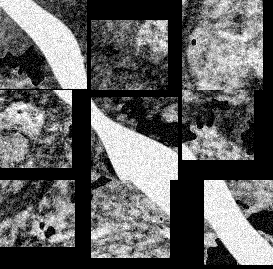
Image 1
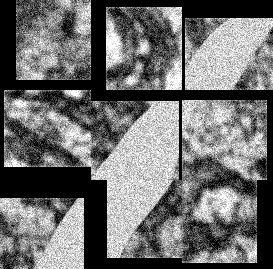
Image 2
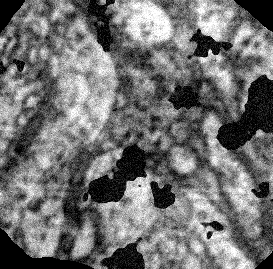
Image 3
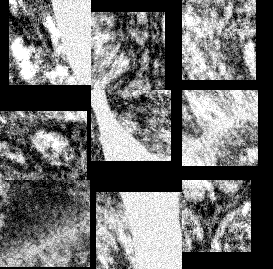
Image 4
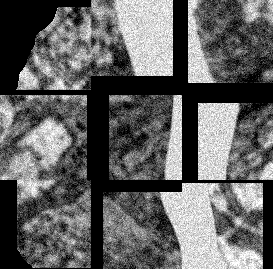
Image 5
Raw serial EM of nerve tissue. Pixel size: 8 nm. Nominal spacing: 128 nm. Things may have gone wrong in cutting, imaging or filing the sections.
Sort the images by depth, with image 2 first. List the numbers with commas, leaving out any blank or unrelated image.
2, 3, 5, 4, 1

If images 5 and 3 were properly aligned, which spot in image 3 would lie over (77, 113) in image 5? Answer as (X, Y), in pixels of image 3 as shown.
(195, 64)

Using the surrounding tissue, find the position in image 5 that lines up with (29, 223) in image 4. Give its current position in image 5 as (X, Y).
(226, 16)

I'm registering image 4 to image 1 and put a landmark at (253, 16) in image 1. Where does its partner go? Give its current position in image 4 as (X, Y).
(33, 36)

